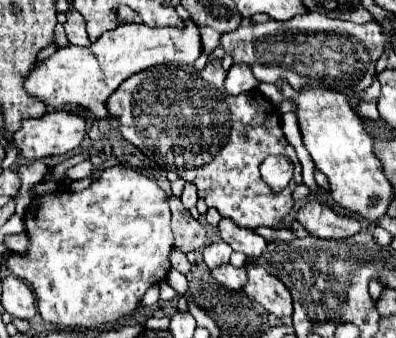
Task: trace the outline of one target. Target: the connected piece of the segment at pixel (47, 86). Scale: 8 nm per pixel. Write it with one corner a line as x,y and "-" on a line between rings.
187,20
183,28
173,28
173,26
157,26
151,28
147,24
121,24
115,30
109,30
105,34
101,34
91,46
81,48
81,46
65,46
59,48
55,54
51,54
45,62
39,62
33,70
33,74
29,74
29,78
25,80
25,88
29,90
29,94
41,98
47,106
51,108
61,108
61,106
85,106
89,108
95,116
103,118
105,116
105,108
103,102
119,88
119,84
123,84
129,76
139,74
151,66
161,66
161,64
193,64
199,56
203,54
203,44
201,44
201,28

